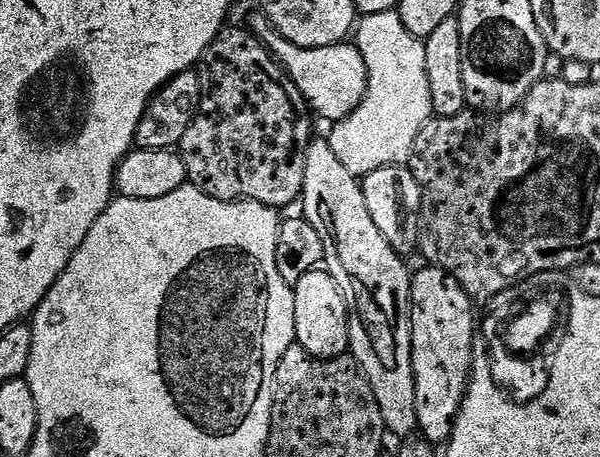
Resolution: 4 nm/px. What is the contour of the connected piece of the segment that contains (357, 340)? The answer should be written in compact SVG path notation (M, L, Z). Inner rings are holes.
M312 139L307 145L307 157L303 167L303 204L302 219L307 220L317 234L321 234L325 270L337 282L341 294L347 303L347 311L351 321L350 355L358 362L369 386L377 398L377 406L381 406L383 427L398 438L407 438L418 429L417 394L415 379L411 369L411 277L407 272L404 257L394 252L381 238L381 230L373 218L369 218L369 210L365 210L365 194L363 185L356 173L345 170L345 166L337 154L333 154L330 143L326 139Z

